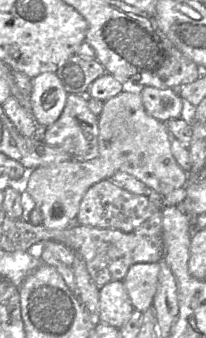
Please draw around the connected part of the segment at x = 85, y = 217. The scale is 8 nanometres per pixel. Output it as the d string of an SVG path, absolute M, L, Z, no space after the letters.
M110 178L92 185L84 194L75 223L104 229L131 232L164 206L156 198L134 194L120 187Z

